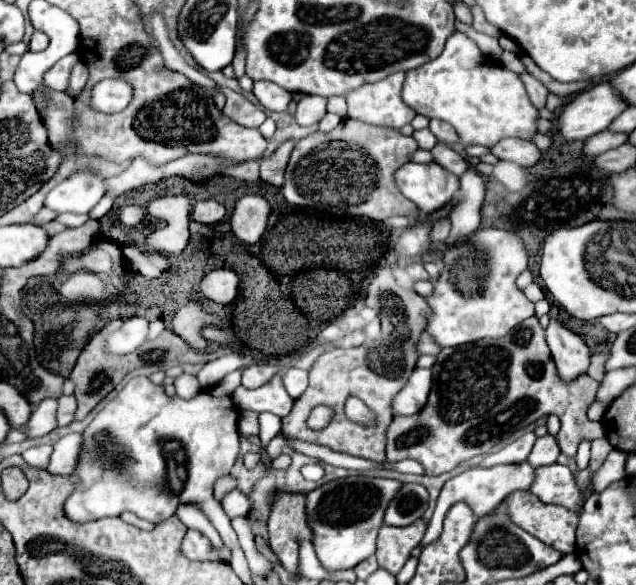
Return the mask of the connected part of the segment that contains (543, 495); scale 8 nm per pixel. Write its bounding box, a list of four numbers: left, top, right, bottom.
[528,464,584,514]

